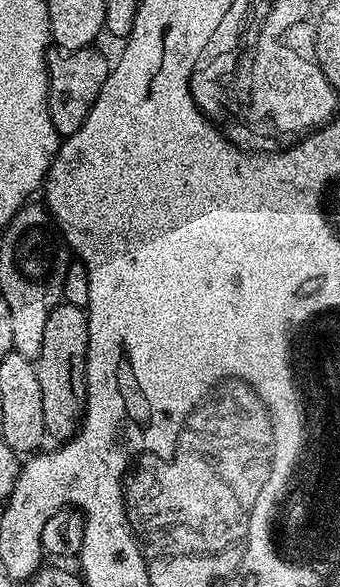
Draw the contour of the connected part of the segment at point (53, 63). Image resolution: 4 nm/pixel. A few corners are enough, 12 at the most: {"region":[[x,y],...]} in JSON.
{"region":[[88,47],[47,54],[60,138],[85,123],[112,62]]}

